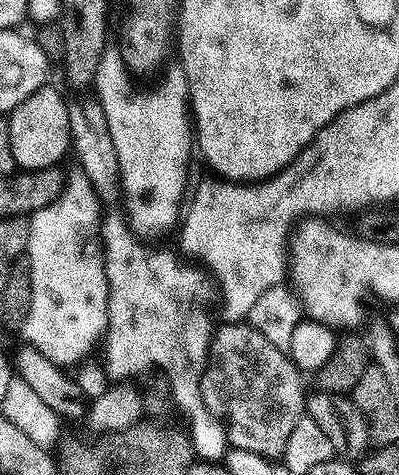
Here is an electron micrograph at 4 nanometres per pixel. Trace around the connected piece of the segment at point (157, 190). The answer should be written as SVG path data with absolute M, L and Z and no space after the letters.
M118 51L106 53L100 62L100 68L94 79L95 88L99 90L98 103L107 119L107 133L111 136L117 156L121 184L135 196L143 199L139 212L143 215L143 224L147 228L171 228L180 223L181 209L185 204L187 192L187 167L191 164L191 148L193 152L193 120L189 115L188 84L182 69L175 68L157 92L138 92L136 81L127 70L123 57Z

